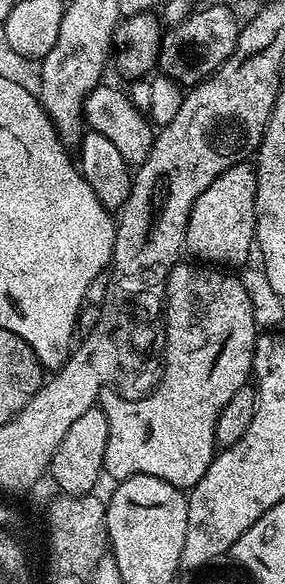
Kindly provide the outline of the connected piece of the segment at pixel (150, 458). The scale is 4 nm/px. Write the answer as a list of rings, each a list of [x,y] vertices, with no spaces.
[[[180,261],[173,266],[168,275],[168,299],[171,302],[169,307],[168,318],[172,323],[172,327],[168,330],[169,343],[169,359],[164,366],[167,368],[167,374],[164,378],[163,386],[160,387],[160,395],[156,395],[156,399],[148,399],[148,403],[120,403],[120,399],[112,399],[112,395],[100,395],[98,403],[104,408],[106,413],[106,421],[108,422],[108,436],[106,437],[106,453],[104,454],[103,474],[112,478],[112,481],[129,479],[132,475],[149,475],[150,477],[158,477],[162,481],[166,481],[170,485],[181,489],[191,489],[195,487],[197,481],[206,473],[206,469],[211,465],[214,458],[214,452],[217,450],[216,441],[216,422],[218,421],[218,413],[222,413],[222,409],[226,406],[226,401],[230,401],[230,397],[234,397],[234,393],[238,393],[238,389],[242,389],[249,382],[252,375],[252,358],[256,352],[256,340],[258,338],[258,328],[255,323],[254,313],[252,312],[252,303],[247,291],[241,280],[235,275],[223,275],[223,270],[217,269],[212,265],[198,265],[195,267],[192,263]]]

